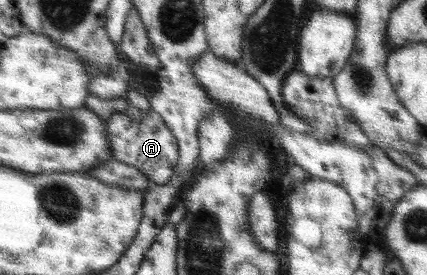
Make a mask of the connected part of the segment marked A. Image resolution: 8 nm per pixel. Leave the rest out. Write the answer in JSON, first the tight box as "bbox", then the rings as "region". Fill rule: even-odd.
{"bbox":[106,107,180,185],"region":[[[132,107],[122,113],[114,113],[106,121],[106,134],[108,134],[108,144],[114,159],[144,172],[148,176],[148,182],[164,185],[172,178],[180,156],[178,144],[159,113],[150,109],[148,114],[144,114]]]}

